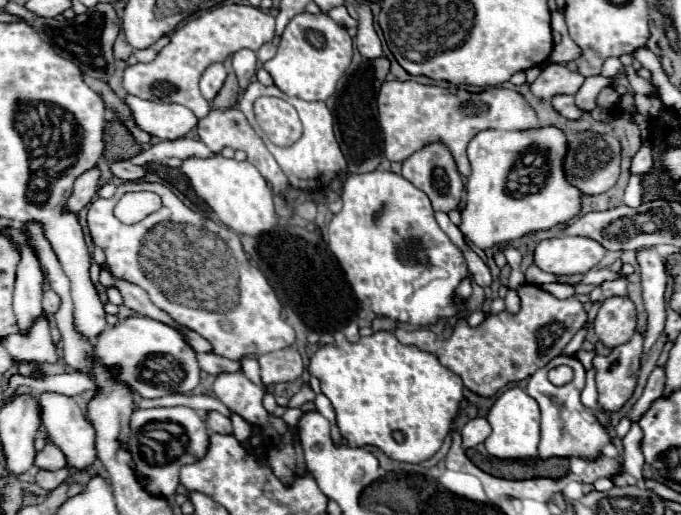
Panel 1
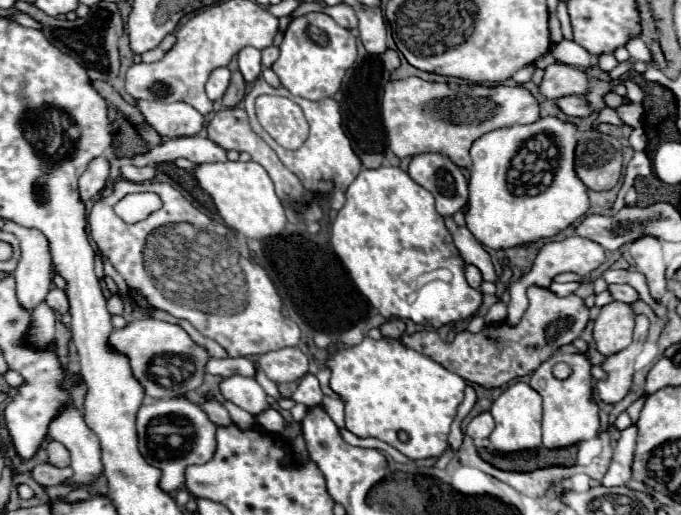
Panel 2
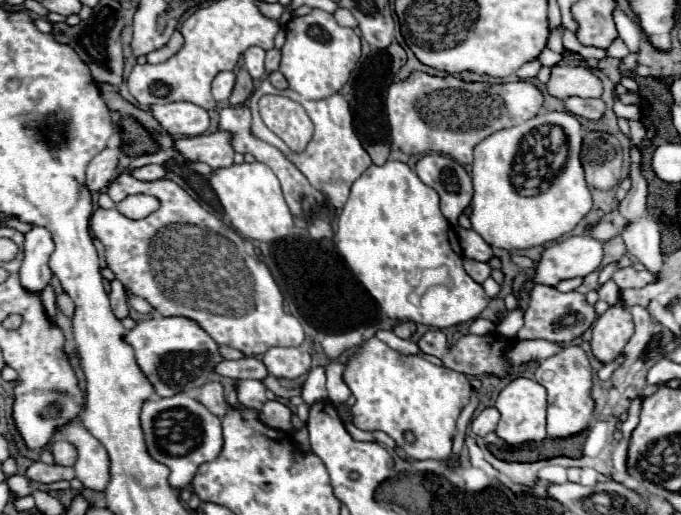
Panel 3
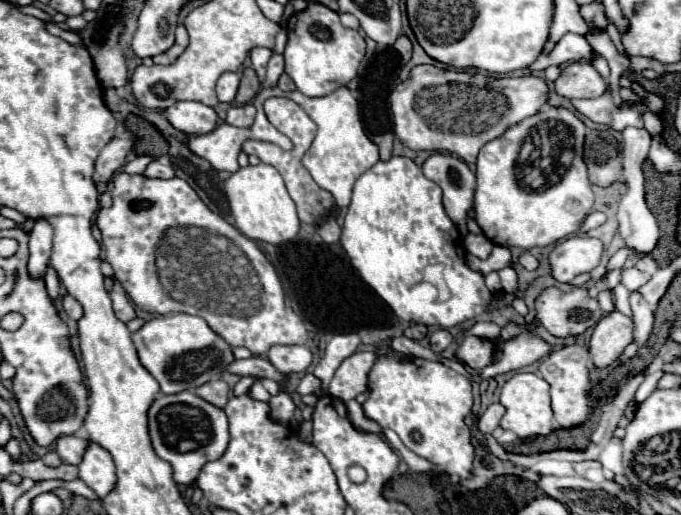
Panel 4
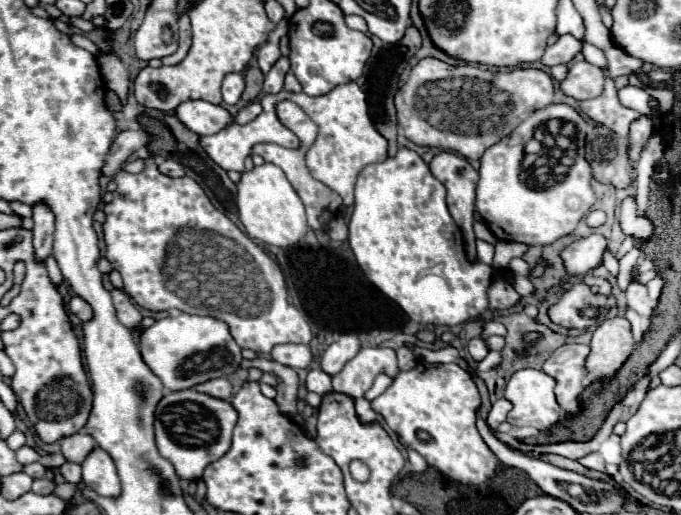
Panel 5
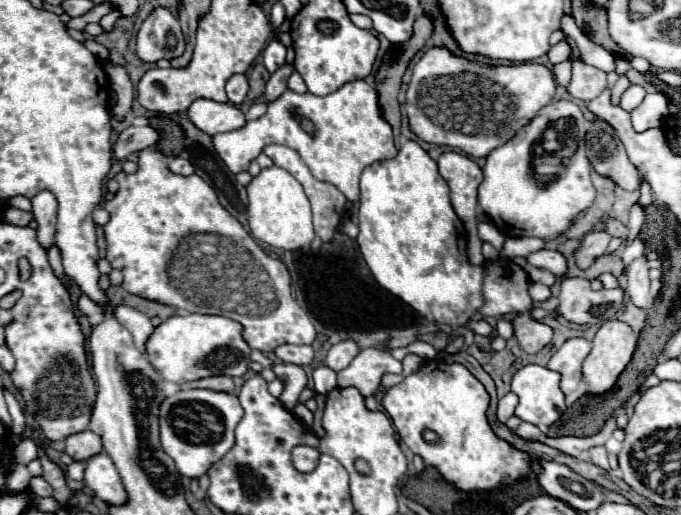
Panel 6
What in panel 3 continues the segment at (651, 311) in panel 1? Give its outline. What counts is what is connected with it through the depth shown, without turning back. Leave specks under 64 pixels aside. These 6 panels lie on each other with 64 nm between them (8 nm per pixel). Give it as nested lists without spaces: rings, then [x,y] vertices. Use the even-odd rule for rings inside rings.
[[[632,148],[632,160],[628,166],[628,174],[632,176],[632,190],[628,192],[628,196],[620,204],[620,214],[626,220],[626,230],[622,232],[622,240],[628,248],[628,254],[634,256],[654,276],[658,276],[658,272],[664,264],[664,256],[662,256],[662,248],[660,248],[660,230],[658,230],[658,224],[652,218],[652,214],[646,210],[646,180],[642,178],[642,172],[638,168],[640,160],[642,160],[642,152]]]

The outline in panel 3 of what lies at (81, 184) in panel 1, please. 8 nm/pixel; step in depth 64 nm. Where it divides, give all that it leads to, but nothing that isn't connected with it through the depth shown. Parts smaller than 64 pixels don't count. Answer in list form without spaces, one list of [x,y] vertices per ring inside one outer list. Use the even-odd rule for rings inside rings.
[[[106,148],[96,158],[92,158],[86,170],[86,186],[90,192],[100,192],[110,184],[120,156],[122,156],[120,148]]]

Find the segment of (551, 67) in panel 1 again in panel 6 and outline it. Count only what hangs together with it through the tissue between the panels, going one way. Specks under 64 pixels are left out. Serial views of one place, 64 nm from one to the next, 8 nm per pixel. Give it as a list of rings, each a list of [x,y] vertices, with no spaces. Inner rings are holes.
[[[576,60],[572,64],[572,80],[566,86],[570,96],[588,102],[588,100],[594,100],[606,86],[608,86],[606,72],[594,66],[588,66],[582,60]]]

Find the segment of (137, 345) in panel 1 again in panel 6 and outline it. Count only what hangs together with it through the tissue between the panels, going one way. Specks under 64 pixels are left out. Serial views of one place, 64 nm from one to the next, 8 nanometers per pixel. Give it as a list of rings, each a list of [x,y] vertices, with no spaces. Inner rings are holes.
[[[170,316],[154,328],[146,342],[146,354],[154,370],[168,382],[186,384],[212,374],[244,376],[250,362],[250,346],[242,338],[242,326],[224,316]]]

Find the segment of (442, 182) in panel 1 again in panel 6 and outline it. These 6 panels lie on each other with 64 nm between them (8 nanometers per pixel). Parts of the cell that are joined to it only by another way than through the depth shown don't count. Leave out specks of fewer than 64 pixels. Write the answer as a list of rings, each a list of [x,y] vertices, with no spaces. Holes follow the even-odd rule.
[[[444,152],[438,160],[440,176],[450,188],[450,202],[456,216],[464,222],[468,234],[468,260],[472,264],[484,264],[482,240],[476,232],[476,210],[478,210],[478,186],[482,182],[482,170],[460,152]]]

